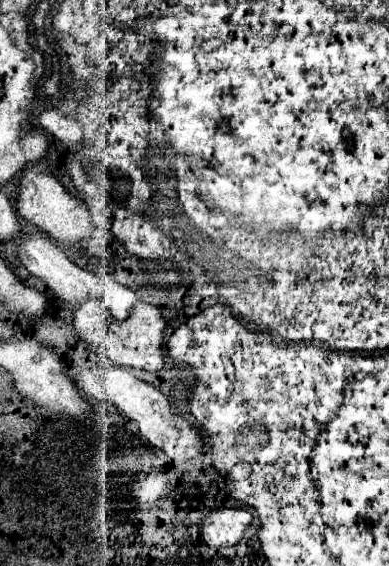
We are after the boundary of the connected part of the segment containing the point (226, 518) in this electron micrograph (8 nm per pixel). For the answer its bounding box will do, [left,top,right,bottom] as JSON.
[202,509,252,547]

